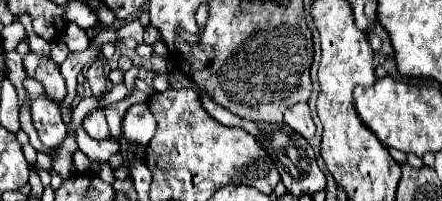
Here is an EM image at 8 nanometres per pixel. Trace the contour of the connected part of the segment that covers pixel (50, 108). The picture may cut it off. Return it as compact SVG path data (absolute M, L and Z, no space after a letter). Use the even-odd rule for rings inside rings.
M42 96L42 98L32 100L30 112L32 112L32 124L34 124L42 144L48 148L60 146L66 138L66 126L62 122L58 104Z

